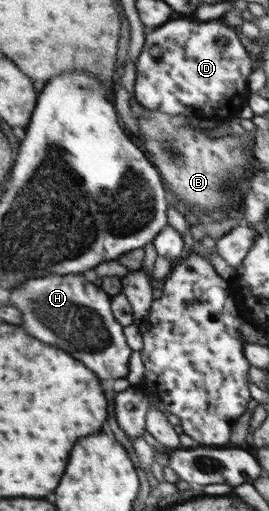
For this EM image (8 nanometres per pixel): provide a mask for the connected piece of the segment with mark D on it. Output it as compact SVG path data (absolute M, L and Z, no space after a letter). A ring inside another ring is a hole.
M185 16L168 20L146 33L135 61L134 96L136 102L147 110L195 116L200 120L228 120L247 104L246 78L250 76L250 70L252 60L232 28L218 19L196 21ZM218 37L226 38L224 48L216 46ZM152 46L158 46L161 50L157 61L150 57Z

